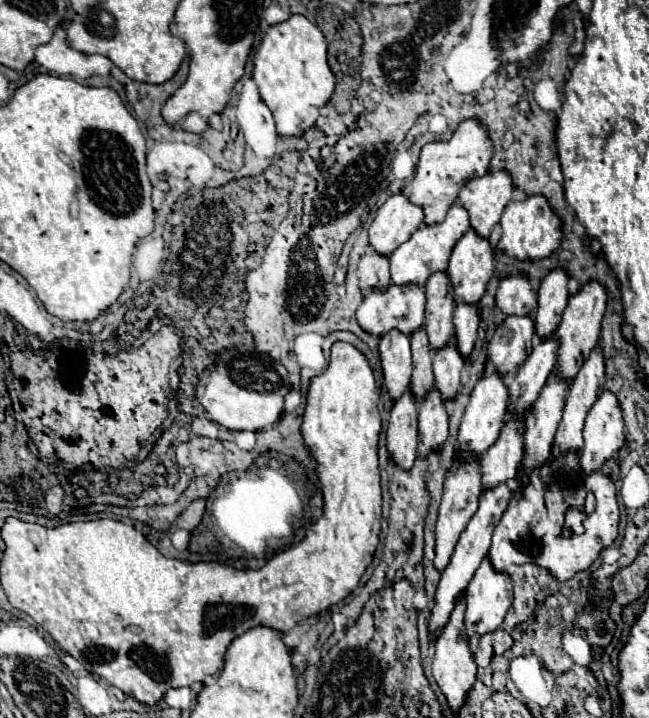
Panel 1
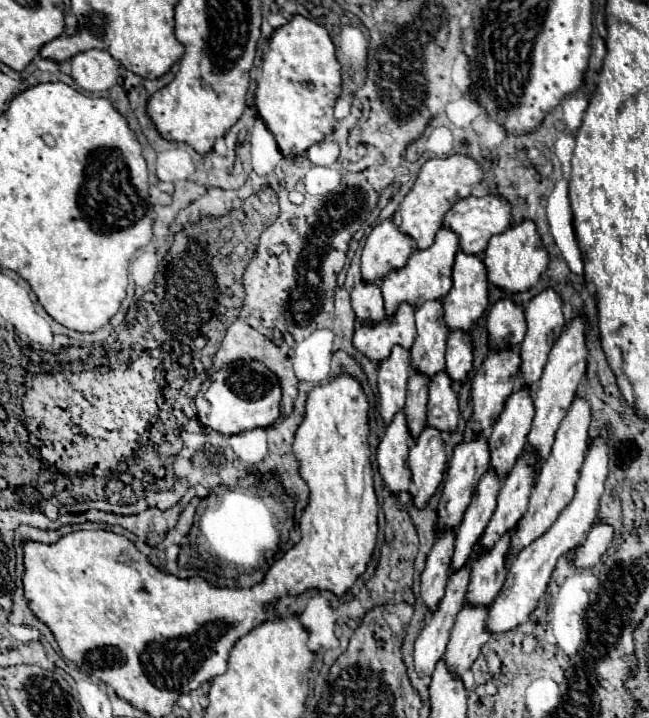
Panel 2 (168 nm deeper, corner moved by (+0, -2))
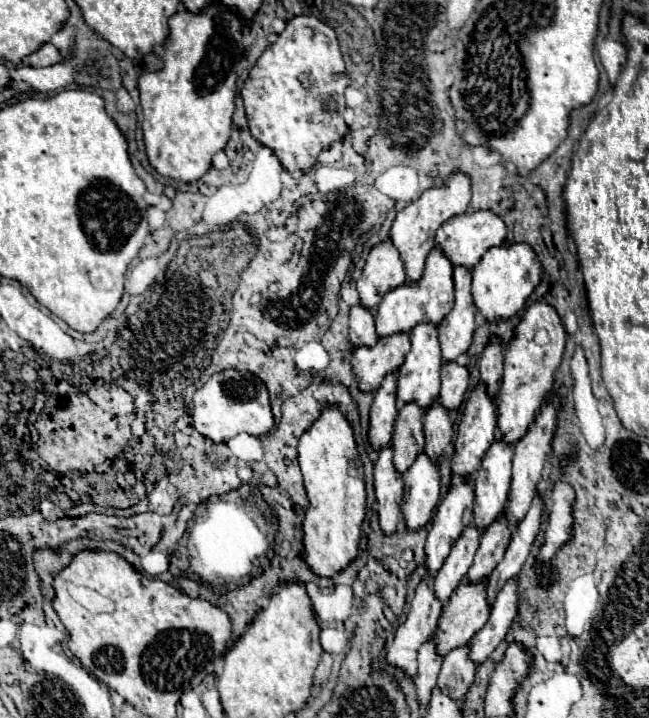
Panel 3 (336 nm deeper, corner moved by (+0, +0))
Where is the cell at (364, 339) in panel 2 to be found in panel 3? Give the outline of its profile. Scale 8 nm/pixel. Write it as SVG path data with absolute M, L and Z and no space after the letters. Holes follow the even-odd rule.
M409 333L379 337L373 347L361 345L361 349L355 349L351 363L359 379L359 389L375 391L387 373L401 367L409 349Z

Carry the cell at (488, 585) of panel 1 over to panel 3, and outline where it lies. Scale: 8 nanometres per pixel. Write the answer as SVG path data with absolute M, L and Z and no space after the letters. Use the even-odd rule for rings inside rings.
M463 645L457 649L451 649L445 657L443 657L443 665L441 665L441 673L439 673L439 681L437 687L449 695L451 699L461 699L469 685L473 683L473 675L475 675L475 661L471 661L469 657L469 649L471 645Z

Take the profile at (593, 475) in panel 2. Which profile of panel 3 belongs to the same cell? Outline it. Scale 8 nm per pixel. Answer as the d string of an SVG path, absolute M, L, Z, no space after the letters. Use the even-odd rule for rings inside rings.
M513 577L499 591L491 609L491 617L485 623L485 627L479 633L475 633L471 639L471 659L477 665L483 663L505 639L507 631L515 623L515 617L519 615L519 603L521 603L519 583L517 577Z

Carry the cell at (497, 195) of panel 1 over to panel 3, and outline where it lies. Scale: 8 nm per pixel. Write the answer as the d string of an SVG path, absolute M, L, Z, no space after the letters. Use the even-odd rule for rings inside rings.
M479 209L479 211L471 211L471 213L461 213L461 215L445 221L445 225L441 225L437 229L435 245L445 251L445 255L453 261L453 265L465 265L471 269L477 265L477 261L483 257L483 253L489 247L501 245L505 241L505 237L507 237L507 227L505 227L503 219L489 209Z

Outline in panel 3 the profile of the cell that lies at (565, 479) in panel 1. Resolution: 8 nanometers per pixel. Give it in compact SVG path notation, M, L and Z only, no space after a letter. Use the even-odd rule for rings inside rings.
M467 577L465 581L461 581L461 585L453 591L453 597L449 599L447 607L443 609L443 615L439 619L437 631L435 631L435 645L437 645L437 653L445 655L447 651L467 645L467 641L487 623L489 613L491 613L491 603L487 599L487 581L479 581L477 585L473 585Z

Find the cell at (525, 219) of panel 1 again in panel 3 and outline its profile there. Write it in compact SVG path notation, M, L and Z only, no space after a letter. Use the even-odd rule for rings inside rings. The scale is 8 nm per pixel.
M503 243L489 249L481 261L473 267L473 301L477 311L489 319L507 319L523 309L527 297L539 285L541 261L529 243Z

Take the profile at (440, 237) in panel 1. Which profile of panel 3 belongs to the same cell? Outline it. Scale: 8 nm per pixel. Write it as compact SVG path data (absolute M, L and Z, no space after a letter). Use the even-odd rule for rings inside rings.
M433 247L427 257L421 279L405 281L397 289L385 293L385 297L381 299L381 305L377 307L375 313L377 335L393 335L397 331L409 333L421 321L439 323L451 311L451 307L453 307L453 263L449 261L449 257L445 257L445 253L441 253L439 247Z

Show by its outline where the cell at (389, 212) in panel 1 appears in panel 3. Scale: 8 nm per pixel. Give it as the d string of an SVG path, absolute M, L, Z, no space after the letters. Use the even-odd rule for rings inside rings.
M389 239L373 245L363 273L357 279L361 305L375 309L381 303L381 297L401 283L405 283L405 265L397 247Z

